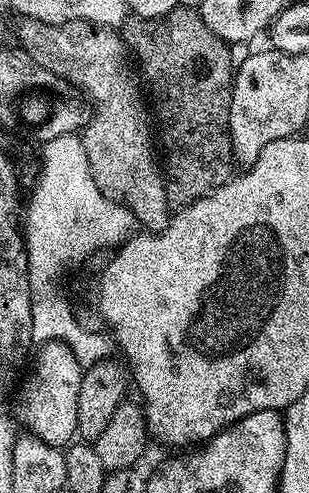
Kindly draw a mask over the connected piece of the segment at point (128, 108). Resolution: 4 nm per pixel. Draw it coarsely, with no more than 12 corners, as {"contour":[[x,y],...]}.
{"contour":[[18,20],[20,52],[93,108],[99,191],[164,229],[165,179],[124,41],[87,21]]}

